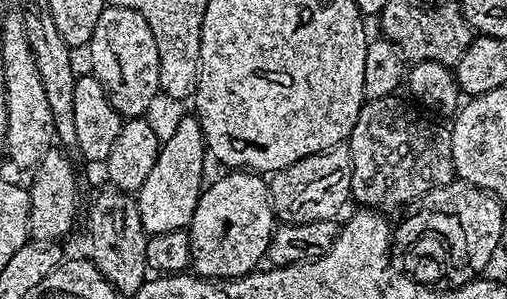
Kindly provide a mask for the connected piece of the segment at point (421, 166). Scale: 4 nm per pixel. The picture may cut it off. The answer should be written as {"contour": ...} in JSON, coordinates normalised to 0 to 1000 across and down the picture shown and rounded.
{"contour":[[[787,324],[718,338],[704,415],[692,431],[692,662],[708,672],[710,692],[757,696],[787,689],[793,676],[817,679],[854,629],[899,605],[888,431],[856,408],[866,401],[821,361],[801,324]]]}

